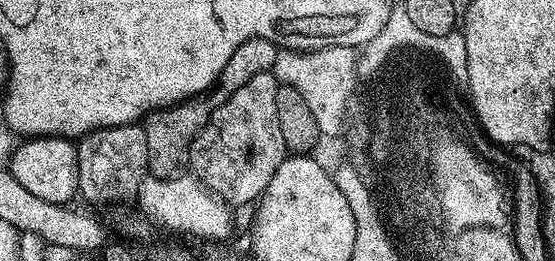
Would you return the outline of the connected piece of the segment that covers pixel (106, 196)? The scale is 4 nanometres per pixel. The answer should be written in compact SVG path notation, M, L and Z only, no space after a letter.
M144 124L106 126L96 129L81 138L76 145L78 151L78 193L90 201L112 201L126 203L137 198L138 188L148 163L148 138L144 135Z

